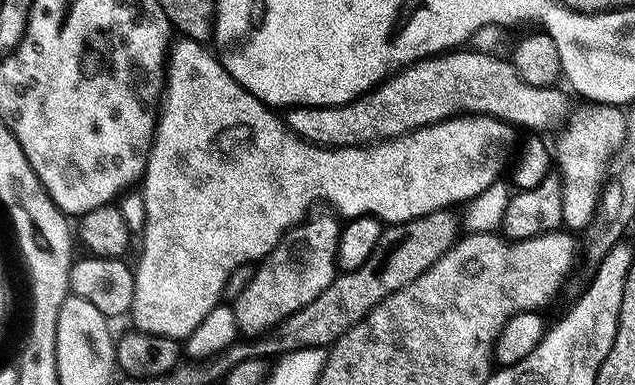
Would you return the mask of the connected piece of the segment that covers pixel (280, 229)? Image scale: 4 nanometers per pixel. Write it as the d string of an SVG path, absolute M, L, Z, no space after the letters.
M179 38L170 45L169 55L165 60L165 83L163 91L161 93L161 99L157 105L157 123L155 126L155 137L151 140L151 149L147 155L147 169L143 171L141 177L141 185L143 184L143 253L139 256L139 265L134 265L133 271L135 273L135 293L133 294L133 306L131 307L129 316L130 319L135 319L134 327L142 333L146 333L148 337L154 338L170 338L172 341L182 341L189 334L193 334L193 330L197 330L197 326L201 326L201 322L205 318L205 314L216 311L217 305L220 303L223 287L225 282L229 278L229 274L233 274L233 270L237 270L237 266L245 266L246 264L255 264L256 262L262 261L263 257L268 256L274 248L279 245L279 240L286 232L295 227L296 224L302 224L307 219L309 213L312 211L311 208L314 204L328 204L332 213L338 214L343 218L354 218L357 216L373 216L376 220L382 222L384 225L390 226L393 224L404 224L406 220L412 220L413 218L421 218L425 214L433 214L437 210L442 208L454 209L455 204L460 206L466 205L468 202L480 196L489 186L493 186L502 176L499 176L503 172L503 167L508 164L512 159L513 153L516 151L515 148L515 135L517 135L516 129L512 125L506 124L503 120L495 120L491 116L485 116L482 114L456 114L449 120L441 120L437 124L431 124L428 128L418 128L416 132L407 132L404 136L398 136L396 140L385 140L381 144L369 144L366 148L322 148L316 144L310 144L301 139L300 136L294 136L291 133L290 128L287 127L286 123L282 119L279 120L274 116L272 109L268 105L264 104L262 100L258 100L252 92L246 92L240 84L228 75L227 71L223 68L222 64L219 63L216 53L212 51L210 47L204 46L200 41L189 40L186 38Z

